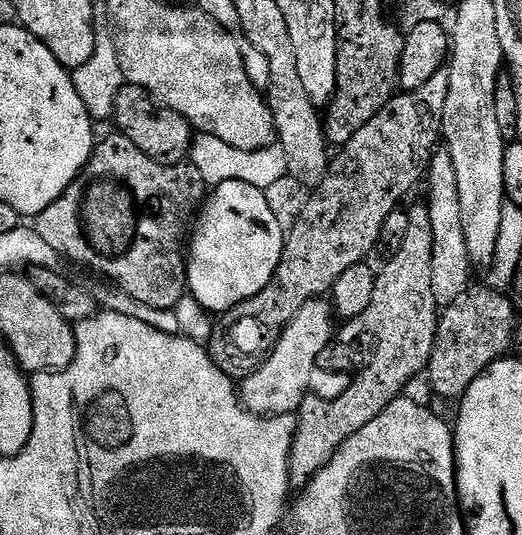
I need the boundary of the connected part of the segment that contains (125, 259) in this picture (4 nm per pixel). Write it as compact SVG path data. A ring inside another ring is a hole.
M113 132L110 138L105 138L102 142L100 139L94 145L89 163L85 165L85 169L75 181L65 189L63 196L59 196L59 200L55 200L55 204L51 204L43 213L36 215L35 228L39 232L39 236L43 236L43 240L47 240L47 244L51 244L51 248L55 248L55 252L66 259L82 262L83 265L90 266L91 269L98 270L101 274L106 274L110 278L108 281L114 287L129 293L135 300L141 300L153 308L172 310L179 304L179 300L186 297L187 294L187 235L190 233L191 223L206 197L207 187L203 176L199 176L199 168L195 168L191 164L180 166L159 164L155 160L151 160L151 156L143 156L143 152L139 152L139 148L135 148L135 144L131 144L131 140L127 140L127 136L123 136L120 132Z

